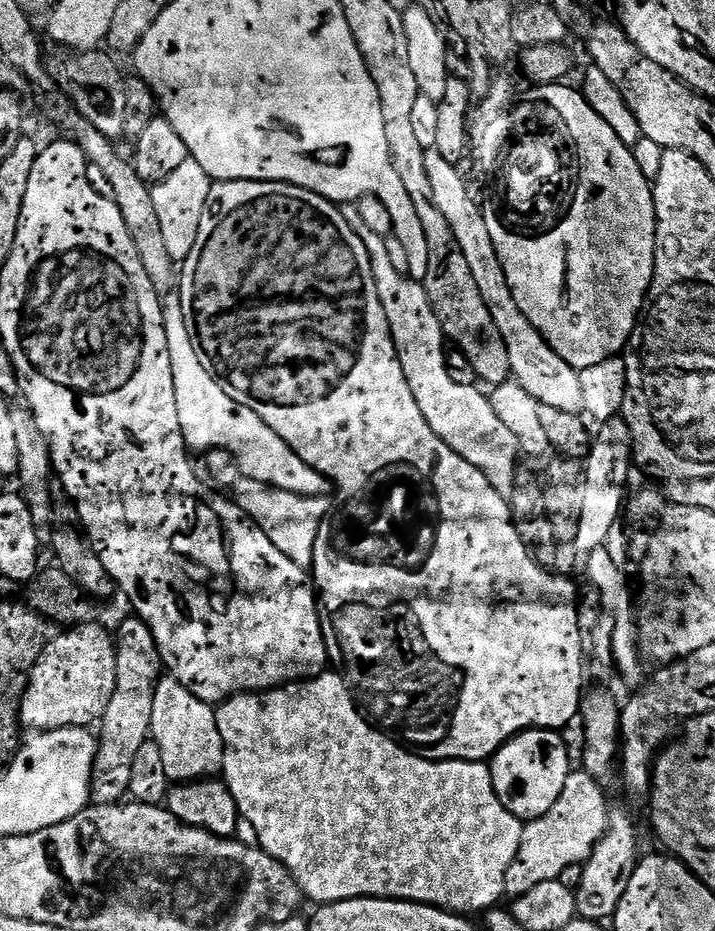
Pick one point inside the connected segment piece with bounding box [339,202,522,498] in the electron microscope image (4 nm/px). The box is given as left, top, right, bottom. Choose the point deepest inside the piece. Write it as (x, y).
(460, 415)

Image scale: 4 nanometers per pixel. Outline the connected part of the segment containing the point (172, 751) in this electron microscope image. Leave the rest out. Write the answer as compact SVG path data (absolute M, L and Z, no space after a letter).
M171 676L161 677L155 688L150 734L162 750L162 762L171 783L211 779L223 771L225 748L213 705L202 702Z

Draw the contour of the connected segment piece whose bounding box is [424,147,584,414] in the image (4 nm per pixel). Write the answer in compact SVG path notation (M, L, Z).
M429 148L424 153L424 169L430 178L430 190L434 193L434 206L442 210L446 222L450 222L450 230L454 230L454 238L458 238L458 246L462 246L462 255L470 266L470 275L482 293L482 302L486 302L490 310L490 318L494 318L494 326L498 326L498 334L502 334L502 342L506 342L506 350L510 354L512 376L521 384L526 394L534 397L539 404L554 406L554 410L566 410L577 414L584 412L582 400L582 384L580 373L572 368L542 338L542 334L518 310L518 302L514 302L514 294L510 290L510 282L506 282L506 270L502 270L502 262L498 258L498 250L494 246L494 238L490 238L490 229L486 227L481 205L476 204L464 176L457 165L446 162L438 150Z

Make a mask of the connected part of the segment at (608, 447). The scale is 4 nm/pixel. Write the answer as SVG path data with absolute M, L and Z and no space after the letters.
M622 418L603 421L595 429L592 448L588 451L588 459L584 464L586 470L586 490L584 492L584 508L582 522L578 526L578 538L575 551L594 552L603 549L610 538L610 526L620 516L626 499L628 474L633 471L632 439L630 430Z

